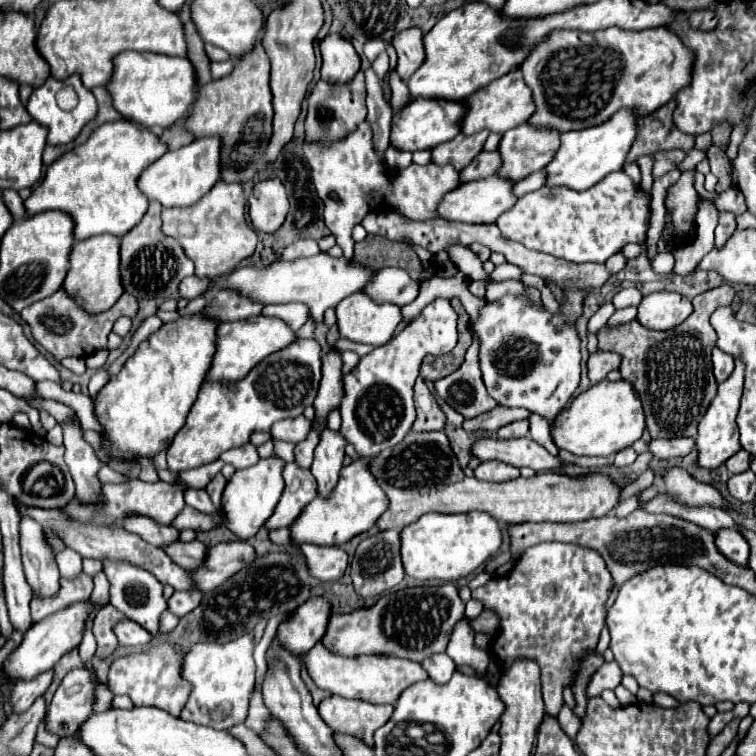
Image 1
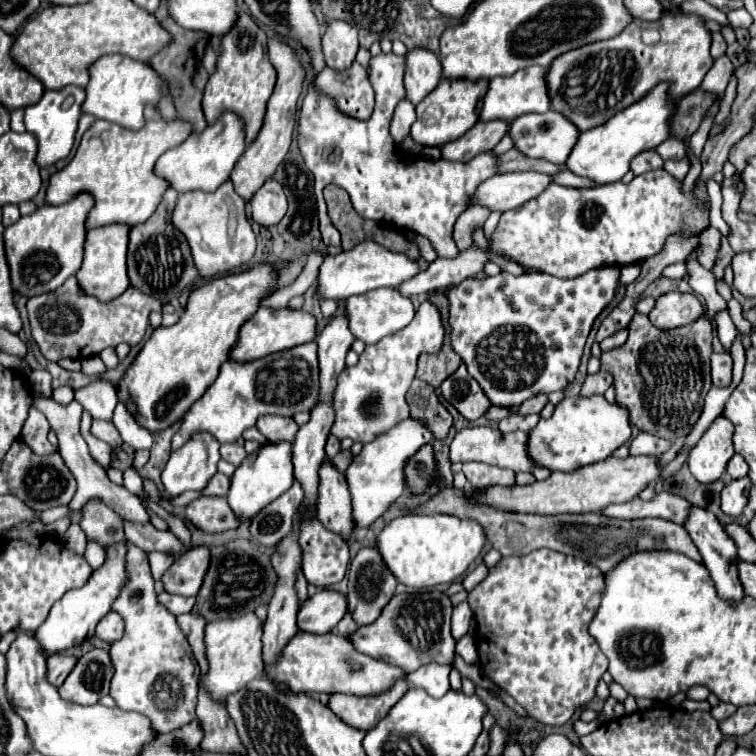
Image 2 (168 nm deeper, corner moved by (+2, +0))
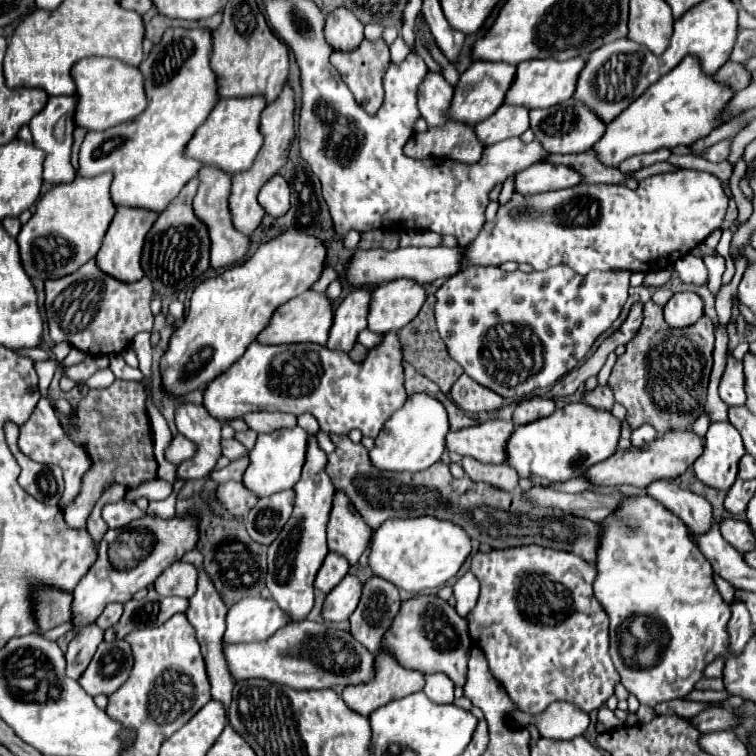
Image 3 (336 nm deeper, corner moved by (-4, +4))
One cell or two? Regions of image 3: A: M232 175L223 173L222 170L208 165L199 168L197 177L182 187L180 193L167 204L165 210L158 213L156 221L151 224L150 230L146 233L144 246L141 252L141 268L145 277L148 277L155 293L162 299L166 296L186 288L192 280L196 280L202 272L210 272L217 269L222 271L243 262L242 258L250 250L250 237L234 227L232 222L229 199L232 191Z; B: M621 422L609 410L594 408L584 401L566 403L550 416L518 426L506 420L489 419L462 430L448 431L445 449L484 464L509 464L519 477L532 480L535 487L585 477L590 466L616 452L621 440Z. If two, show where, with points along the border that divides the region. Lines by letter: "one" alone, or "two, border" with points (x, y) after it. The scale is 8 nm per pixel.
A: two, border (197, 176), (198, 184), (191, 206), (193, 213), (207, 230), (210, 269)
B: two, border (516, 425), (505, 446), (507, 454), (505, 462)

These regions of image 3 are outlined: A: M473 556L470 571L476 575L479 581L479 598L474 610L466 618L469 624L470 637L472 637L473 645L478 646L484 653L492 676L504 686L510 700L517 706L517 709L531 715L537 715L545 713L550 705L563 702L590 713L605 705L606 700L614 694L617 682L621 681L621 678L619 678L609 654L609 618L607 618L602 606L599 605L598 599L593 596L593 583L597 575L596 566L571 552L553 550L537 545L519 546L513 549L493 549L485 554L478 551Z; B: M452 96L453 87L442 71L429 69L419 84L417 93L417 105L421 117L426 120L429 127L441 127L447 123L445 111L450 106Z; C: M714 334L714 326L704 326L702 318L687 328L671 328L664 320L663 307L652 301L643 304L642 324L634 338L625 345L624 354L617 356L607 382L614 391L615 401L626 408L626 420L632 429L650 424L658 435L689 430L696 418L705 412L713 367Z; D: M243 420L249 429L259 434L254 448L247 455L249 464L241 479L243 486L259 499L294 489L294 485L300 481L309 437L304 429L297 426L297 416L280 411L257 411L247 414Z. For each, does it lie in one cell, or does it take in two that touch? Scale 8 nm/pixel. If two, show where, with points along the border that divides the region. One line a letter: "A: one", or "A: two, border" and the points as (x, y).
A: one
B: one
C: one
D: two, border (296, 425), (279, 429), (276, 432), (261, 433), (259, 435)

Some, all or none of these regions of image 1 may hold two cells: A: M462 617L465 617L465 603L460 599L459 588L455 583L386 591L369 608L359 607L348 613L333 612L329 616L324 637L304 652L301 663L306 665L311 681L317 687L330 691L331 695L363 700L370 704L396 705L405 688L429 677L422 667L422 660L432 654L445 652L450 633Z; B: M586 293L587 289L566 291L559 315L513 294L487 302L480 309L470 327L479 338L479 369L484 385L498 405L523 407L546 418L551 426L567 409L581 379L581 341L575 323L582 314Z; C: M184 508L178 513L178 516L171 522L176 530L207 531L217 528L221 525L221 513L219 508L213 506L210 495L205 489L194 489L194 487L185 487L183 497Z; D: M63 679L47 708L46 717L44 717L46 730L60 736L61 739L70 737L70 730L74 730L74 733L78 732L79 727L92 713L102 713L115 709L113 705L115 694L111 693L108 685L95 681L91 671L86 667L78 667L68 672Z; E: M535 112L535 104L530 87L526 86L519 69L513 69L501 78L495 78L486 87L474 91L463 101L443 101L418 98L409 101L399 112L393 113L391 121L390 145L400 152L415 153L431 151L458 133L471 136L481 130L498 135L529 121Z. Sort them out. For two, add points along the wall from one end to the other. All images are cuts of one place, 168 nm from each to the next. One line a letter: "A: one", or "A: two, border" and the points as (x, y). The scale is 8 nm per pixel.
A: two, border (320, 642), (344, 657), (354, 657), (362, 654), (387, 654), (406, 657), (420, 663)
B: one
C: two, border (184, 504), (203, 513), (219, 513)
D: two, border (95, 681), (92, 684), (95, 699), (92, 704), (93, 712)
E: two, border (461, 101), (461, 105), (464, 108), (459, 128), (461, 132)

